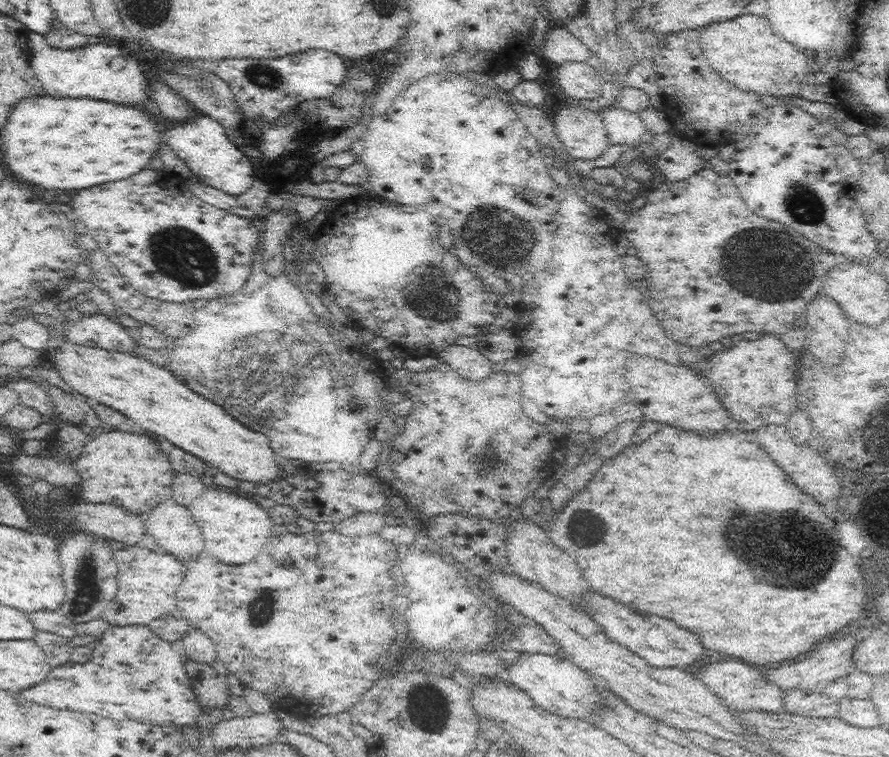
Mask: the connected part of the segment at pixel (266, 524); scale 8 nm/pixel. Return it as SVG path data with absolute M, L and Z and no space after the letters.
M212 488L200 494L192 504L192 516L196 526L200 526L204 536L206 552L214 554L226 564L246 564L256 558L260 548L265 546L271 536L272 520L268 513L267 502L252 502L244 496L226 492L222 488Z

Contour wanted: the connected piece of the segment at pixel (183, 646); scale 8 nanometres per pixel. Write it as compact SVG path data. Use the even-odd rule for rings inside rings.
M189 628L187 633L179 639L177 646L184 660L217 664L215 644L200 629Z

